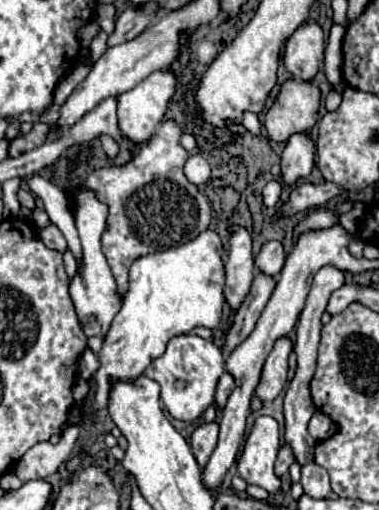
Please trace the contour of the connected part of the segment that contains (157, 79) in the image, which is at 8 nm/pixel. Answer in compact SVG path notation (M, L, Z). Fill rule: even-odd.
M167 69L167 71L151 73L137 87L133 87L131 91L125 91L123 95L119 95L117 97L117 117L119 117L121 133L127 135L133 143L147 141L155 133L155 127L161 123L161 119L167 111L167 103L171 101L175 89L177 89L177 77L171 69Z

